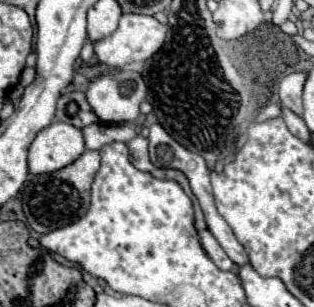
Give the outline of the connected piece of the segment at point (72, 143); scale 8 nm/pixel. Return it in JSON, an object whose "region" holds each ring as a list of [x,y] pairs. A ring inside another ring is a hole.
{"region":[[[51,123],[29,147],[29,171],[31,173],[53,173],[63,169],[81,157],[85,151],[85,139],[81,129],[67,123]]]}

